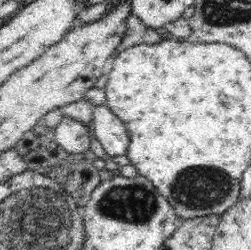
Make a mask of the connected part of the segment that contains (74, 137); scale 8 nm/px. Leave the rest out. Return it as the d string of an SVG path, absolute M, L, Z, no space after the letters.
M63 116L54 129L55 141L60 147L61 155L83 153L89 149L92 136L87 125L69 116Z

